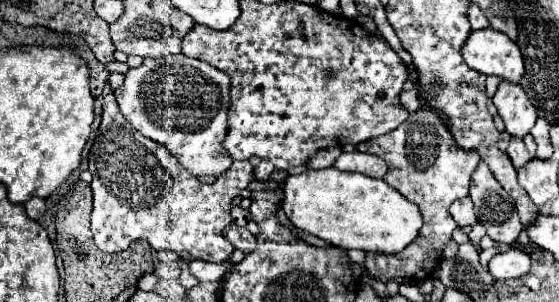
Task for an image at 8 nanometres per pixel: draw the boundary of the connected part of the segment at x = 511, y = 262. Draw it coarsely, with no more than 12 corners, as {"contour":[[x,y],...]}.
{"contour":[[511,248],[489,262],[495,280],[521,278],[529,254]]}

